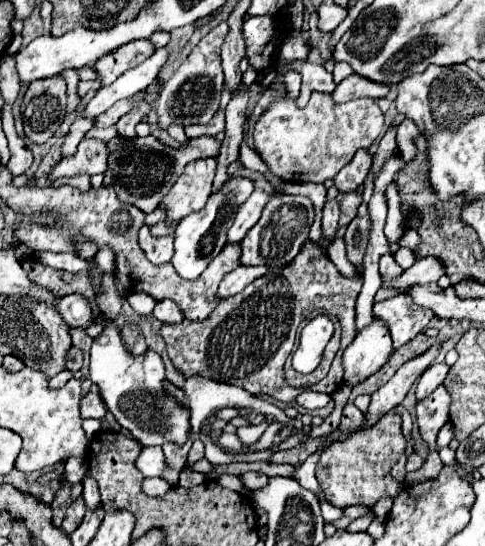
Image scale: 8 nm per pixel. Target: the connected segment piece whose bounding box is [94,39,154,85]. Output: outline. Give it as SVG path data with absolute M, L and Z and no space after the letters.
M138 39L134 43L126 43L122 47L118 47L112 53L102 55L96 63L94 63L94 71L100 77L102 85L110 85L112 81L116 81L122 73L126 73L128 69L136 67L140 63L140 55L150 57L154 53L154 47L150 45L150 41Z

